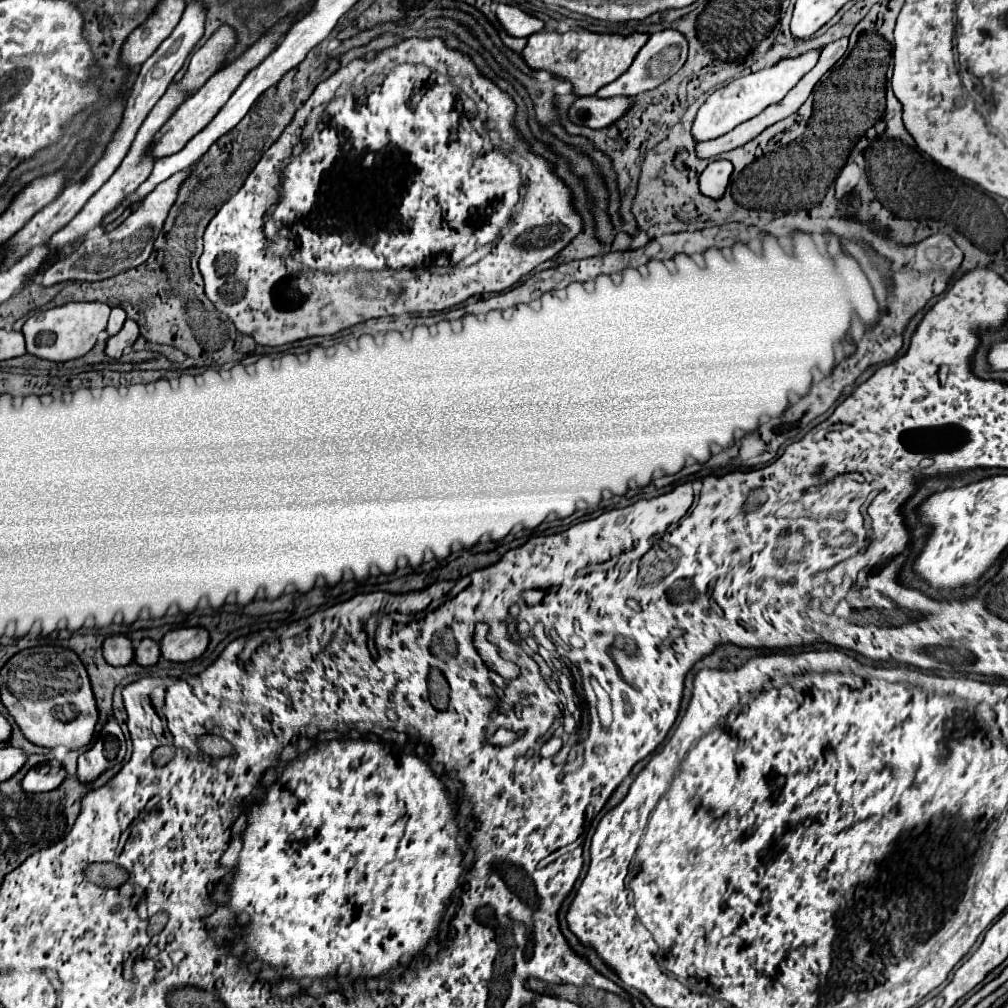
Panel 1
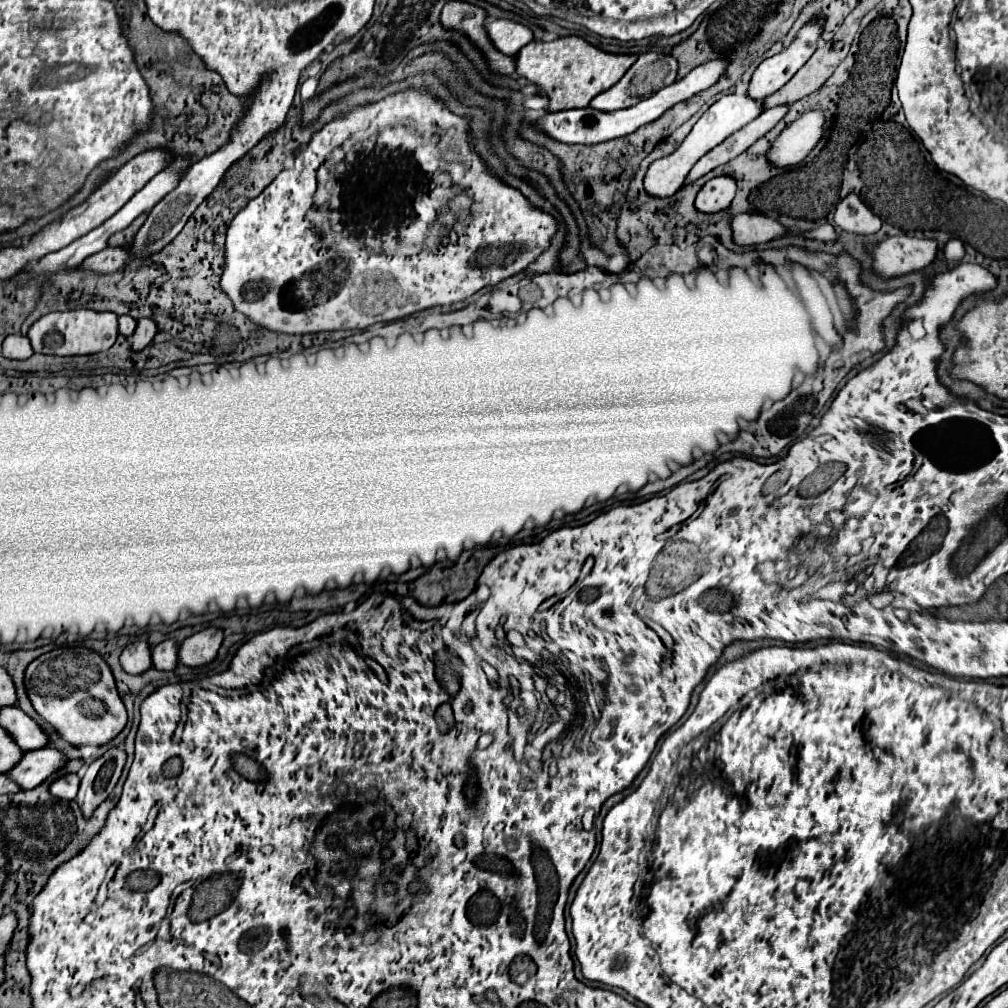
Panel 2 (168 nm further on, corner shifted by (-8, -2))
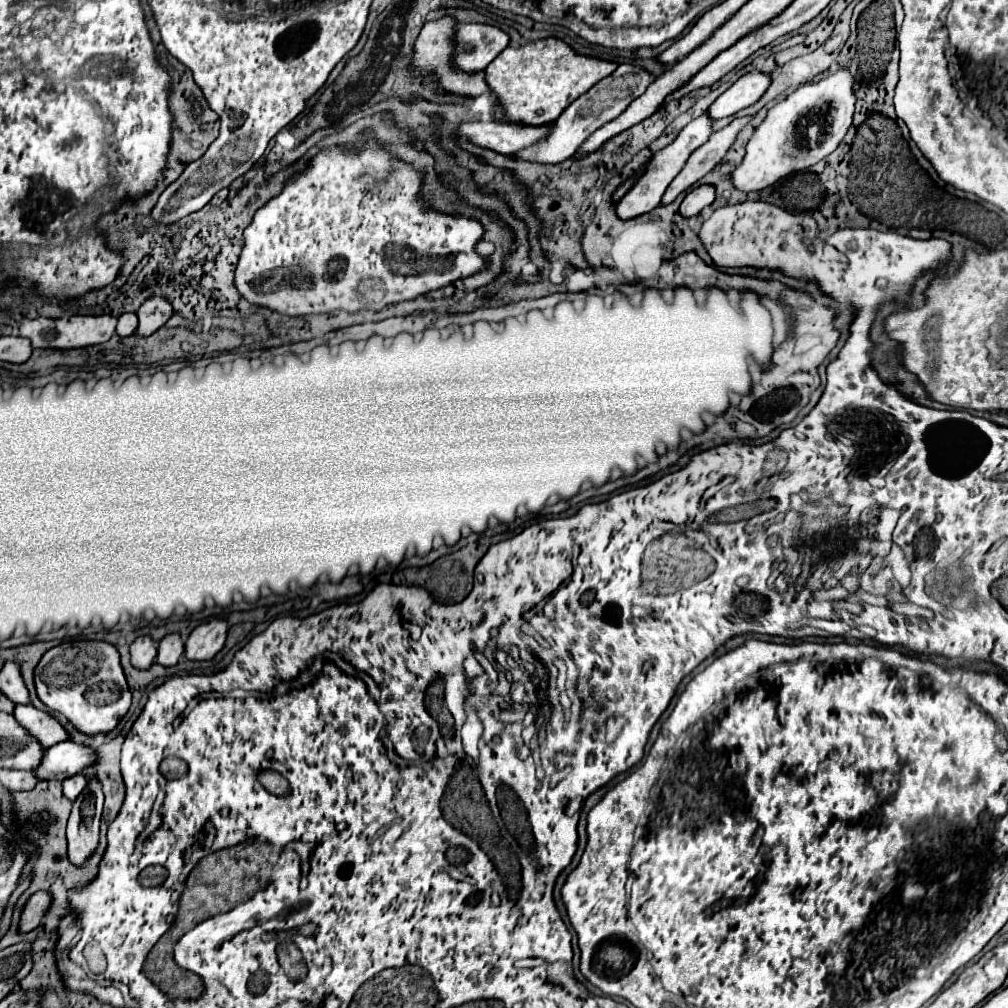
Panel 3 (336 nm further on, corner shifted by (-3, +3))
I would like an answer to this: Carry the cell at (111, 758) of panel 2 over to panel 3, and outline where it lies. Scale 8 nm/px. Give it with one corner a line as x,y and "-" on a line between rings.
88,778
86,790
74,800
74,808
68,820
68,860
74,866
82,866
98,848
100,842
100,814
102,814
102,790
96,778

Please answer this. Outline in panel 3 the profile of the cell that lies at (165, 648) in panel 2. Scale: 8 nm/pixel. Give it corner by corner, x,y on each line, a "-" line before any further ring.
168,634
158,648
156,662
162,666
176,666
184,654
184,640
180,634

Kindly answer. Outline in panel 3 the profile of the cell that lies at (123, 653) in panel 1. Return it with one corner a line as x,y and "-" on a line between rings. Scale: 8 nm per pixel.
140,636
136,638
136,642
130,646
130,654
132,654
132,664
140,670
146,670
154,664
156,654
158,654
158,644
150,638
150,636

